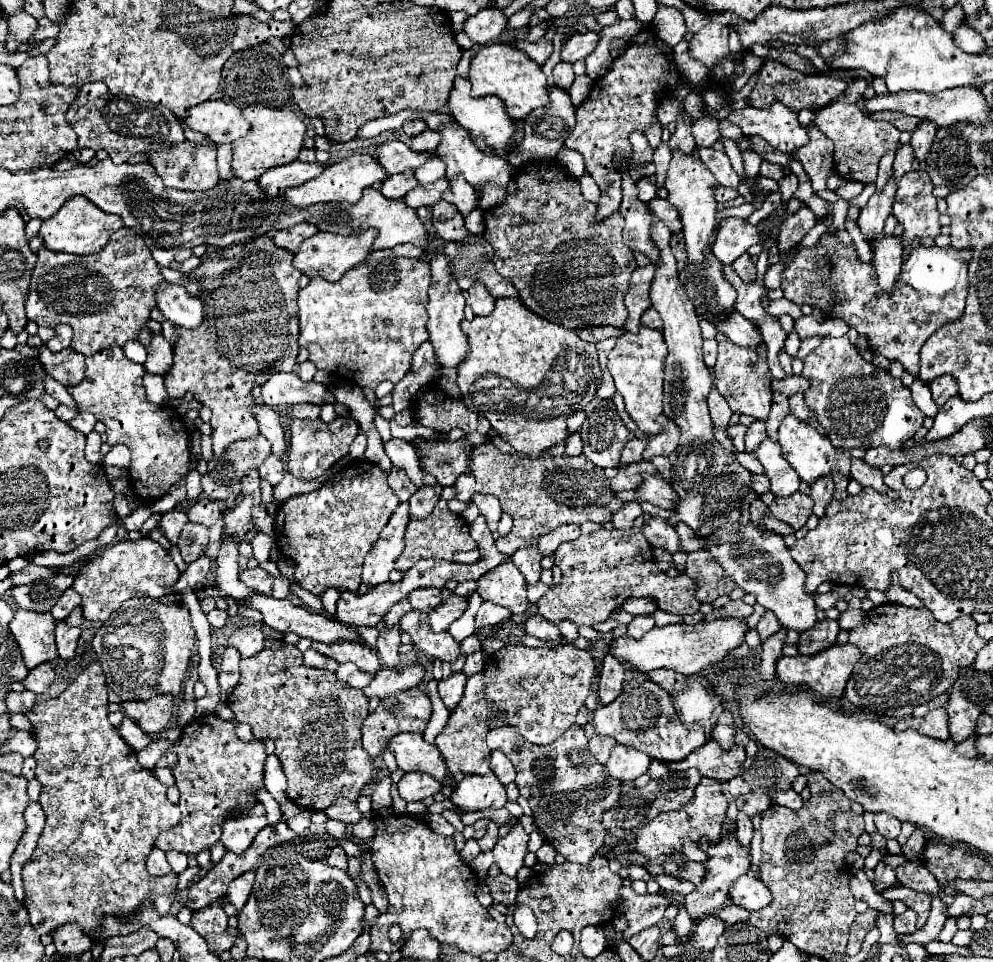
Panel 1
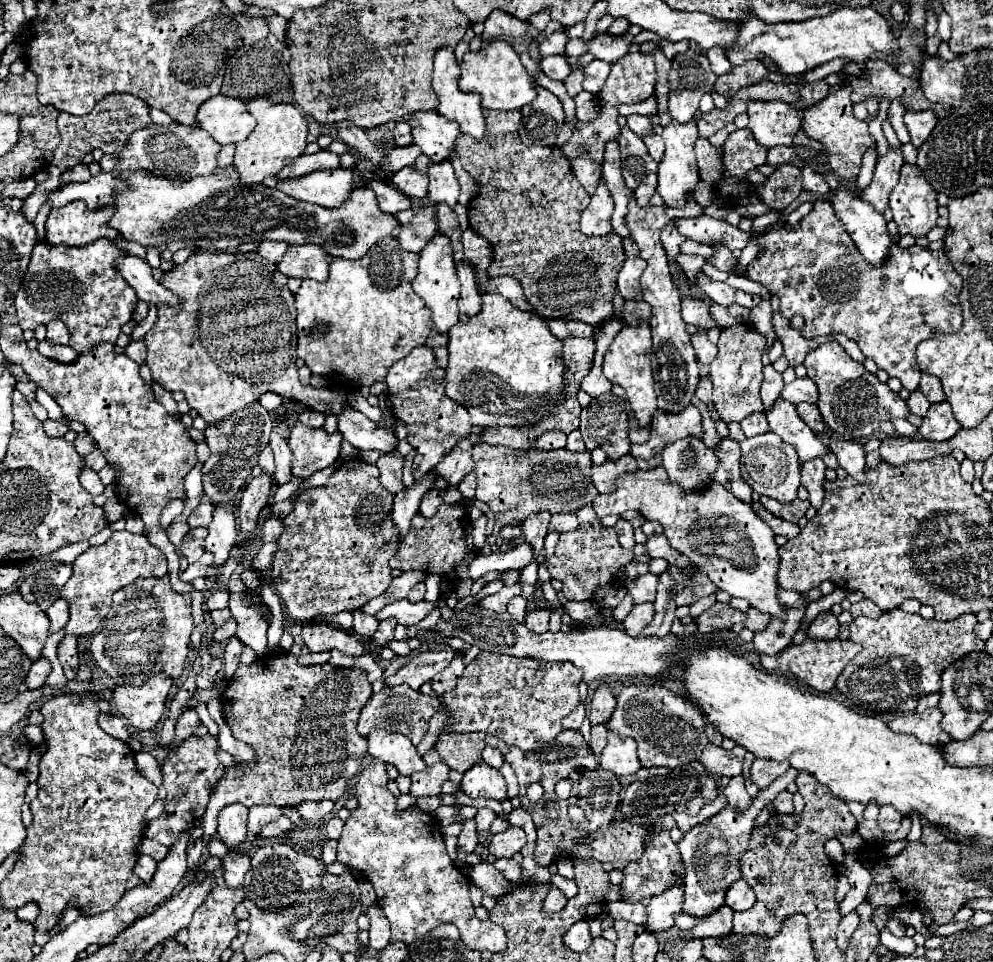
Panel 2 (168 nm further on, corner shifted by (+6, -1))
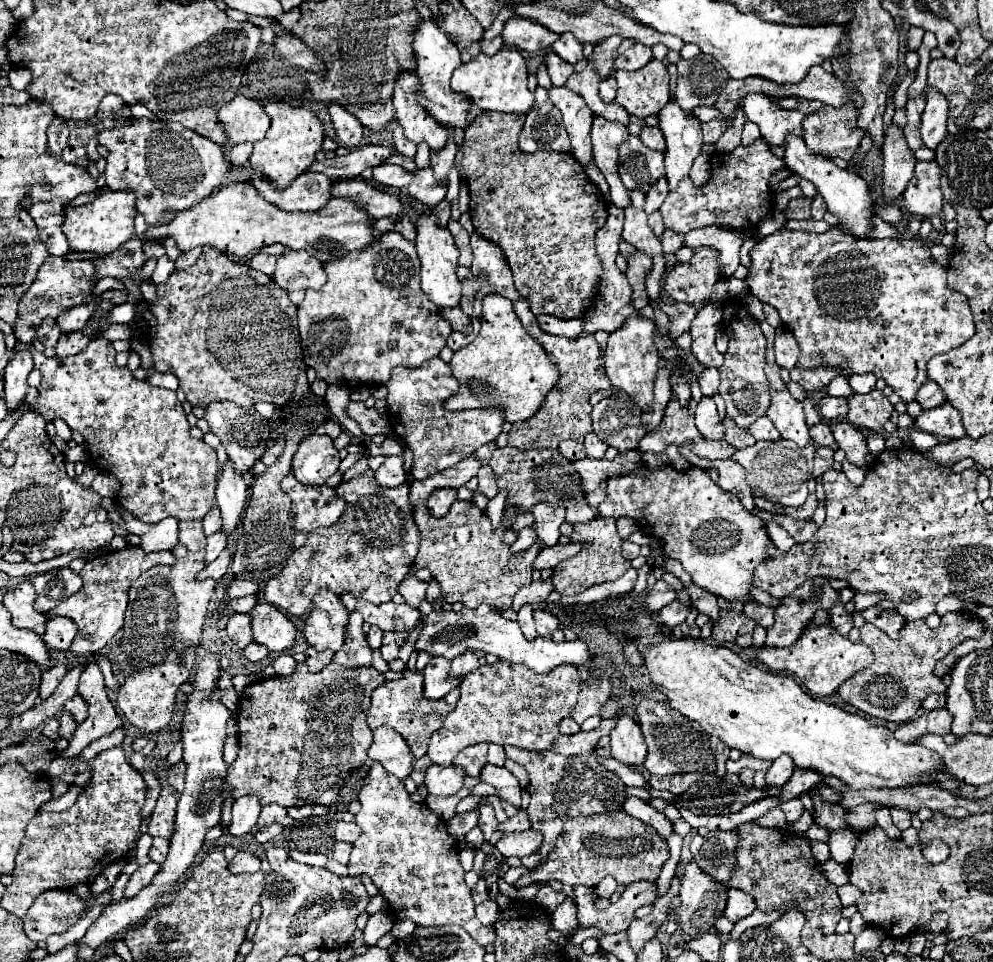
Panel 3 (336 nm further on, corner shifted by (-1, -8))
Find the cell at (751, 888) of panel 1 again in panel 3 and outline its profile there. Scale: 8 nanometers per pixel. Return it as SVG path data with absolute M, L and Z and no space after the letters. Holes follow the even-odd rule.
M730 888L728 890L728 904L726 904L726 910L724 910L724 916L728 920L738 922L740 918L750 916L754 910L756 910L754 898L748 892L738 890L738 888Z

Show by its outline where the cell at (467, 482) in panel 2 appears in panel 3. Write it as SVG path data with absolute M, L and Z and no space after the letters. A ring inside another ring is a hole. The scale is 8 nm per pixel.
M486 464L480 468L478 472L478 490L480 494L488 496L488 498L494 498L498 494L498 486L496 486L496 478L494 478L494 472L492 468Z

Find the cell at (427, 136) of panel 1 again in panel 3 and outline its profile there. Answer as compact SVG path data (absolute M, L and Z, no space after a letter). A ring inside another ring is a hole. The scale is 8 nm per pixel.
M382 164L374 168L374 180L384 186L406 188L412 182L412 178L414 178L414 172L408 172L396 164Z

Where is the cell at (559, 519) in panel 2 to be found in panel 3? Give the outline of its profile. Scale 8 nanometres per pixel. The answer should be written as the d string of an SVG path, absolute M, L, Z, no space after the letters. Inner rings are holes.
M574 502L566 506L566 522L570 524L584 524L594 518L594 510L588 506L588 502Z

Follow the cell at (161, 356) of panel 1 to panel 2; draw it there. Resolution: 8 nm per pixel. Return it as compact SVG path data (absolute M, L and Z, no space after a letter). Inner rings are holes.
M131 341L125 351L123 351L129 359L137 361L137 363L143 363L145 357L147 357L147 349L145 349L145 343L143 341Z

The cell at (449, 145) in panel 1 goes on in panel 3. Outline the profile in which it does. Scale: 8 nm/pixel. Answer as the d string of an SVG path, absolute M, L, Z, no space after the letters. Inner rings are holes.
M402 72L396 80L394 88L394 108L396 120L402 124L408 140L422 144L426 142L432 152L440 152L448 142L448 130L438 126L434 118L426 114L426 108L420 104L420 84L418 76L410 72Z

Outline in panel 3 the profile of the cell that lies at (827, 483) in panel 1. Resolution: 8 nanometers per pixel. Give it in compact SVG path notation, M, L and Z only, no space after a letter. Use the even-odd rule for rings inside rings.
M818 446L816 454L814 454L814 470L812 470L812 478L820 478L826 470L830 470L834 464L832 460L832 448L828 446Z

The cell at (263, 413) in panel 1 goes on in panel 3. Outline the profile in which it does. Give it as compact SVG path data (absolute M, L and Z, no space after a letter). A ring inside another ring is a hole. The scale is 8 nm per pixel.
M290 472L282 480L282 490L292 498L294 532L314 532L320 526L330 526L344 512L344 502L336 498L334 488L302 484Z

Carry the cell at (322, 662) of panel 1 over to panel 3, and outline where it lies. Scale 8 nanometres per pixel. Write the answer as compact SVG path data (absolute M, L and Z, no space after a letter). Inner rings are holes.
M308 648L306 650L306 664L310 668L310 672L320 672L324 666L328 666L334 658L334 652L332 650L326 650L326 652L318 652L314 648Z

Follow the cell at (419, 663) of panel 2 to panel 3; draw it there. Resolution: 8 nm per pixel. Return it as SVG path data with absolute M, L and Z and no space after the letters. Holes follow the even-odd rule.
M430 658L422 674L424 674L424 698L440 700L452 688L458 686L458 682L450 678L450 660L446 658Z

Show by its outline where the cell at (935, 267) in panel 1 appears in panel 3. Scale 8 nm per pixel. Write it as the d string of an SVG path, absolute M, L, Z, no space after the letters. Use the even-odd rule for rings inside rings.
M832 226L828 232L824 234L812 234L812 232L796 232L796 230L776 230L770 236L764 236L756 242L756 246L750 250L750 270L746 276L746 284L750 286L750 292L760 300L760 302L768 302L772 304L778 312L780 318L784 322L784 326L796 336L798 344L800 344L800 358L798 358L798 366L800 368L814 368L814 366L840 366L840 368L848 368L854 374L868 374L872 372L878 378L884 378L888 386L892 386L892 390L904 400L904 402L912 402L920 390L920 386L928 380L926 376L926 364L932 356L948 352L960 344L964 344L966 340L970 340L974 336L974 320L972 320L972 312L968 306L968 300L948 288L946 284L946 268L940 266L936 260L932 258L930 244L916 238L886 238L886 240L860 240L854 238L850 234L844 234L838 230L838 226Z

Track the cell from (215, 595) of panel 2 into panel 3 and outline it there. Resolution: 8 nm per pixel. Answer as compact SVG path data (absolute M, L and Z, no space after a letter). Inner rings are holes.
M246 596L246 598L232 598L228 602L232 612L248 612L252 608L252 604L256 602L256 596Z

